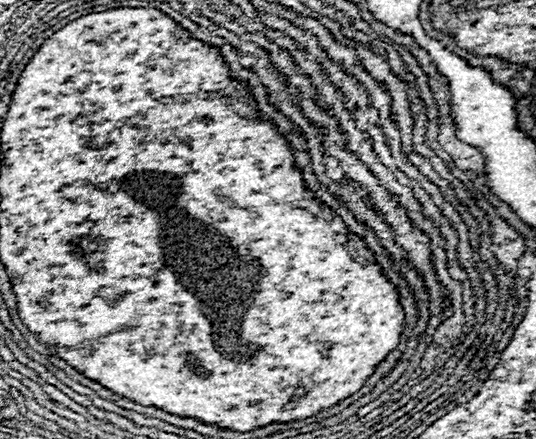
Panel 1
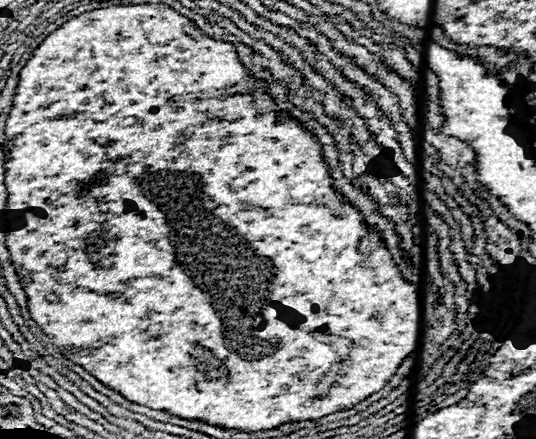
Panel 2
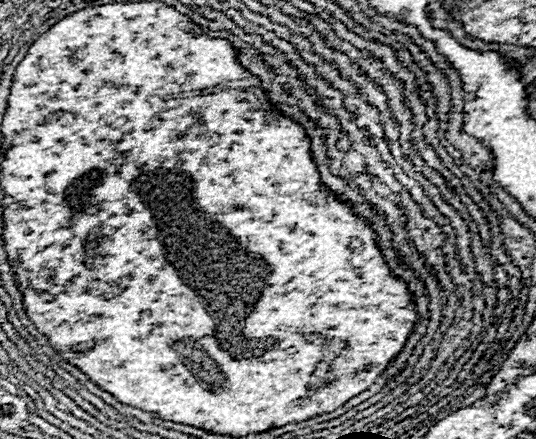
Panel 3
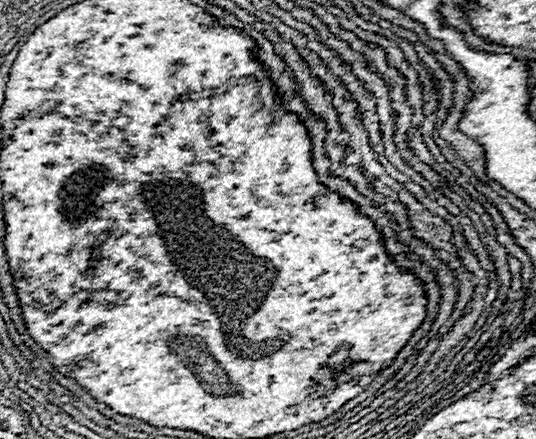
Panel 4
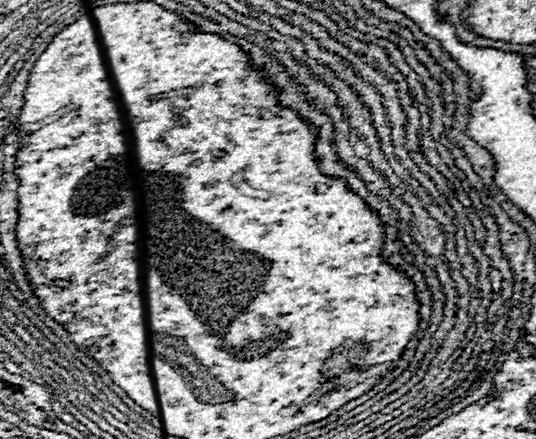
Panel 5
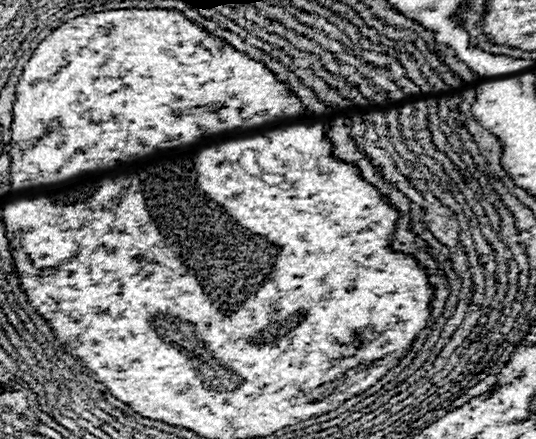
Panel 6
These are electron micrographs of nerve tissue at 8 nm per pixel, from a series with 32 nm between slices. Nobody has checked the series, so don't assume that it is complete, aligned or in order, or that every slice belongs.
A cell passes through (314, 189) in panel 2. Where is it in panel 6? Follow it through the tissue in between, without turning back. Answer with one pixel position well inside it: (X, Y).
(202, 298)

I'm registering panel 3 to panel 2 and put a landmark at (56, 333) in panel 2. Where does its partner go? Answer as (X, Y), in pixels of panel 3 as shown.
(51, 333)

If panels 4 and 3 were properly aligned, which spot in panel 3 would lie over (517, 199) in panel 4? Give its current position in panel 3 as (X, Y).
(524, 207)

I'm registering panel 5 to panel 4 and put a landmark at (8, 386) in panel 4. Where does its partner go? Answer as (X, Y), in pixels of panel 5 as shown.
(29, 362)

